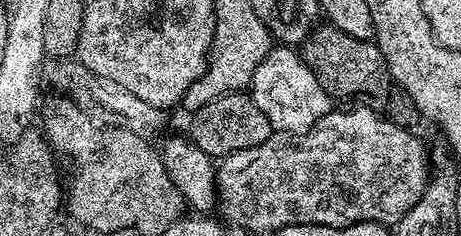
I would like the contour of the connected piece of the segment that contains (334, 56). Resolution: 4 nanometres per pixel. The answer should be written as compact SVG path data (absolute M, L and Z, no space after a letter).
M316 26L301 43L305 65L309 65L313 77L321 81L321 89L325 89L331 100L339 102L340 99L343 105L352 103L360 107L382 108L393 82L378 45L366 39L349 37L349 33L341 33L333 26L322 26Z

